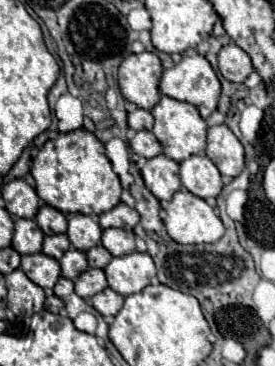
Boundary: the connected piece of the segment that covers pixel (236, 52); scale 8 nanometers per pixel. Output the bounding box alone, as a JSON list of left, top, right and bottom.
[218,41,254,83]

